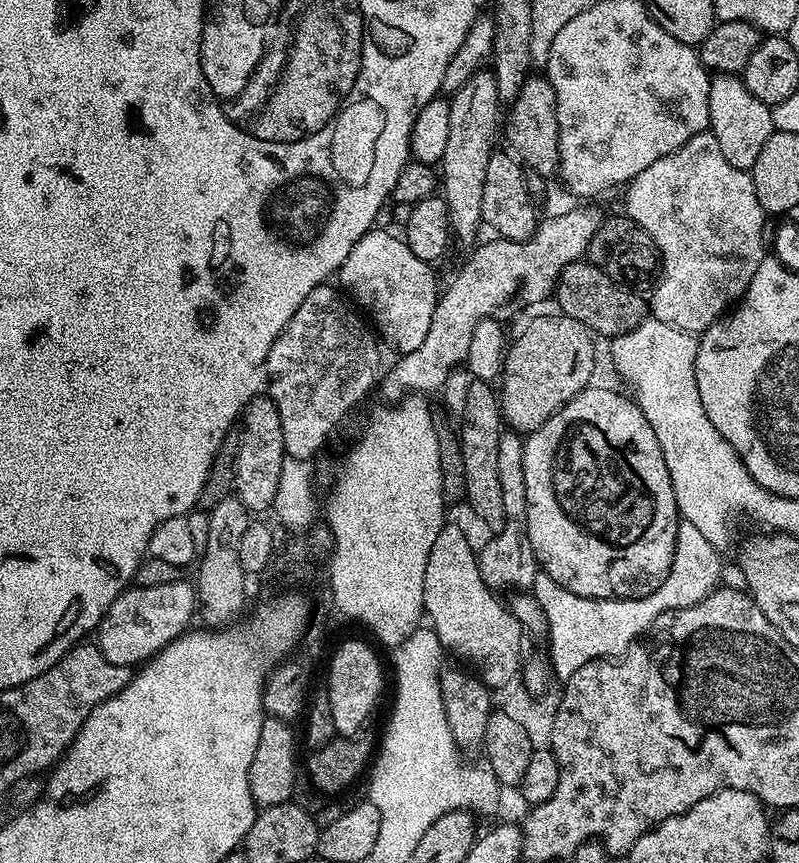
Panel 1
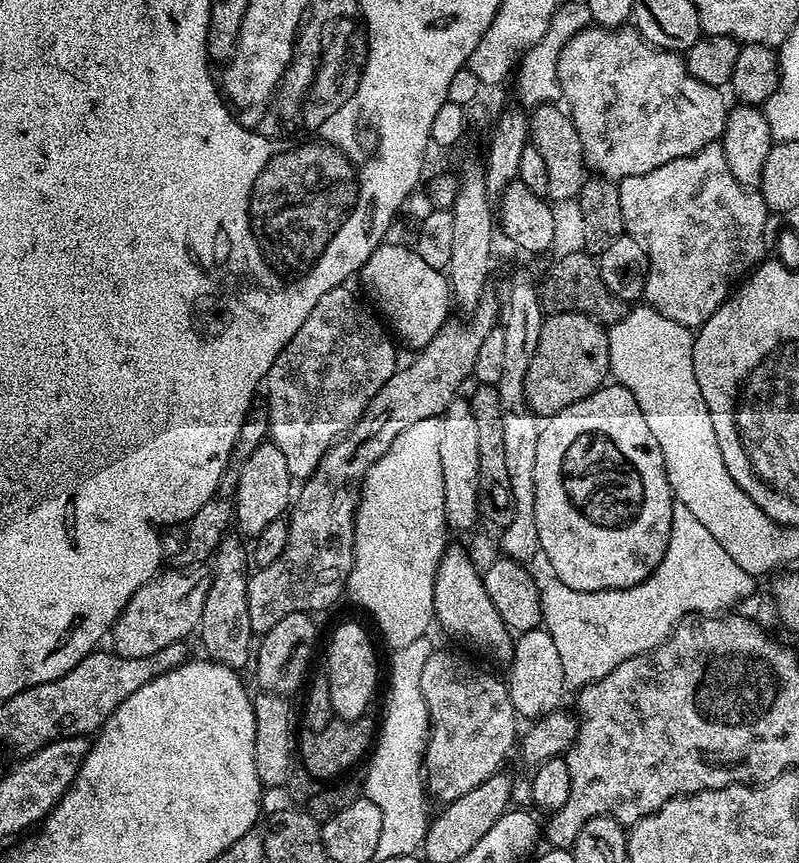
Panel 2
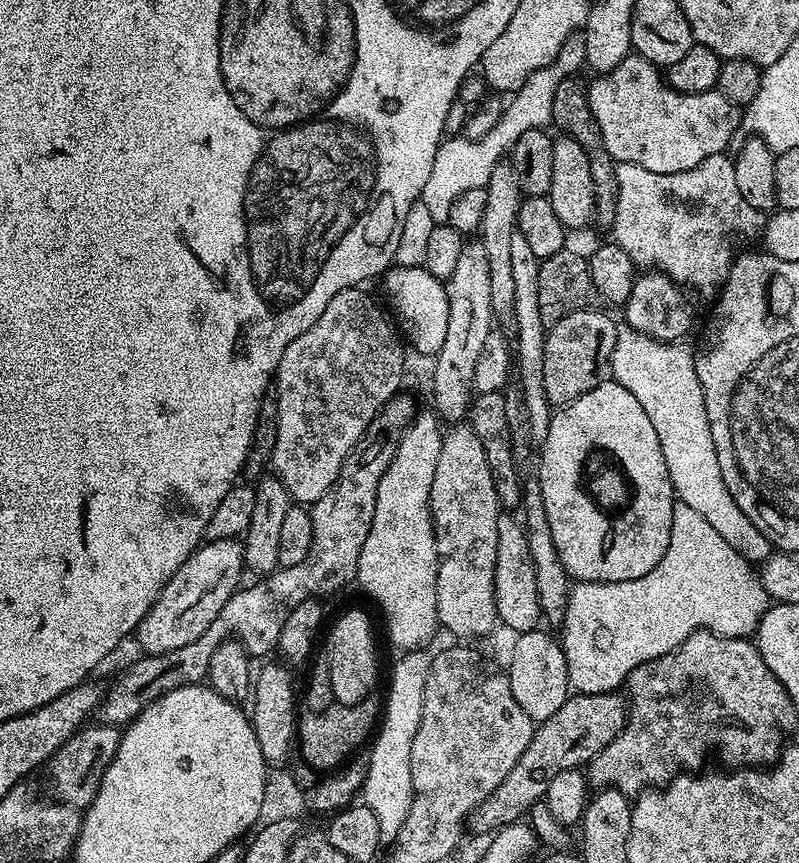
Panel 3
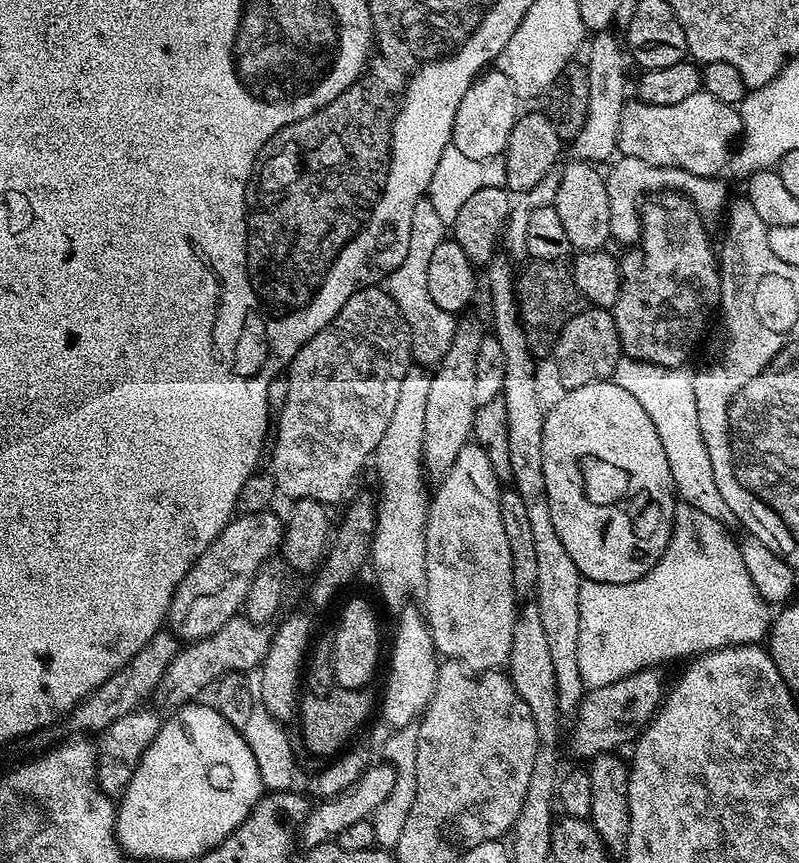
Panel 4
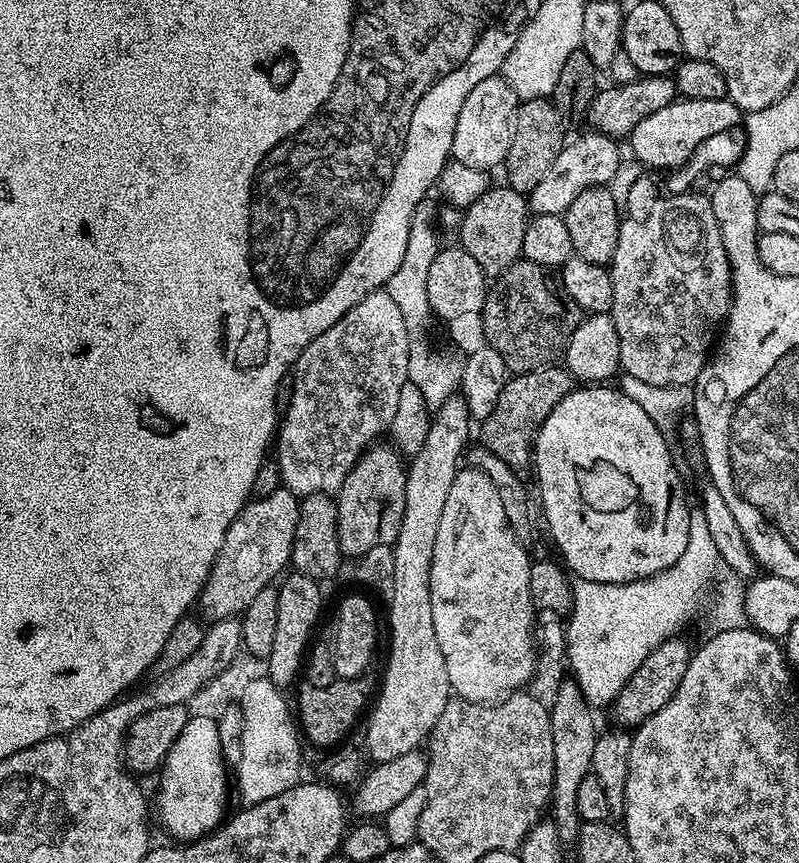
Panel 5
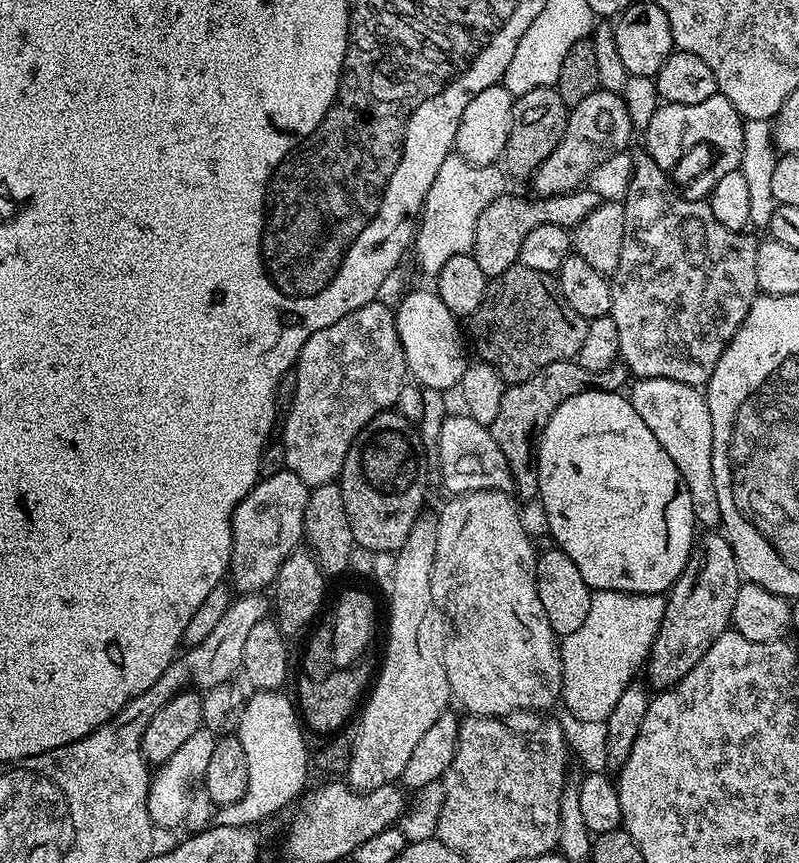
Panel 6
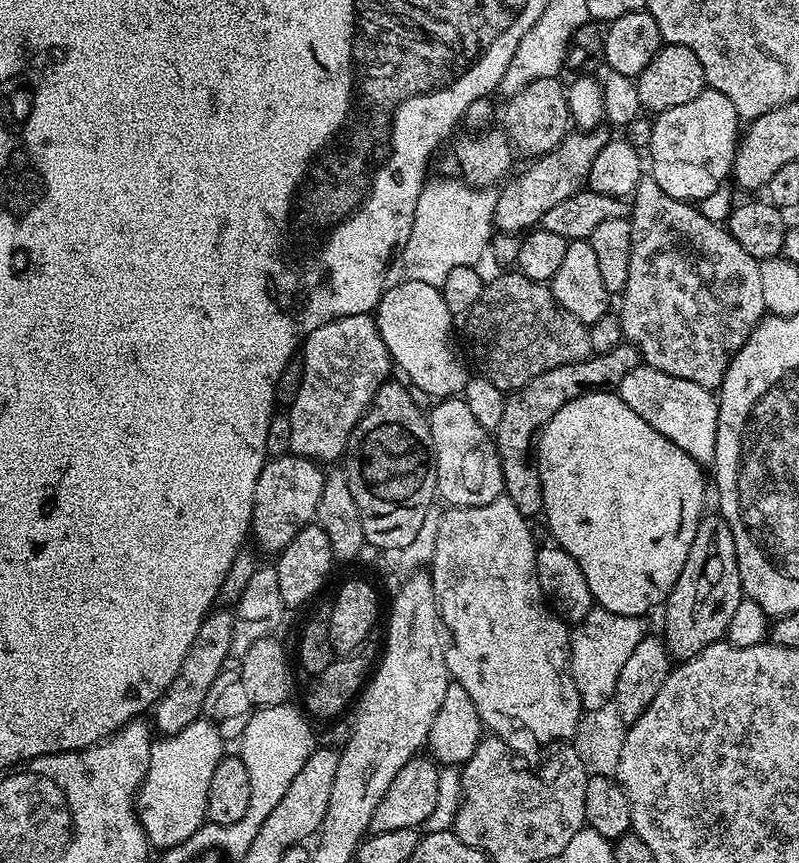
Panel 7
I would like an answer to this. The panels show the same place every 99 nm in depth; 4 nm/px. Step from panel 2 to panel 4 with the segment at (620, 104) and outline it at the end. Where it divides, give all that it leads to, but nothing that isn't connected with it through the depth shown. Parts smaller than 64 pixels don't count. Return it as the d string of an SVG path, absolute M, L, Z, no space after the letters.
M707 94L691 96L675 106L628 102L620 114L618 152L620 156L642 158L642 162L659 168L677 168L695 176L719 177L720 171L729 167L730 149L741 132L739 111Z

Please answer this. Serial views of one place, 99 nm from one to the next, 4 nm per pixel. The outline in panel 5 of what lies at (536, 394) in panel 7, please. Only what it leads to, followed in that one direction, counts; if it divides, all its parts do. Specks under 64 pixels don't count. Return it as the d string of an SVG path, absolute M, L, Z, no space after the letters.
M549 366L538 372L522 372L513 375L506 382L502 394L498 394L498 402L494 406L490 418L482 421L478 428L479 443L489 448L518 477L529 475L530 465L534 460L534 441L541 424L558 406L564 396L574 391L574 381L568 369L563 366Z

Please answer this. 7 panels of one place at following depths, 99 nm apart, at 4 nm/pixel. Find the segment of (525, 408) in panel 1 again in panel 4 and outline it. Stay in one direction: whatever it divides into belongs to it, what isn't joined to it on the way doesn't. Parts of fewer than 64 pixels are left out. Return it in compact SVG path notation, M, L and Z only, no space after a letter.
M585 307L561 330L556 340L556 372L565 389L611 380L622 355L616 317L609 309Z

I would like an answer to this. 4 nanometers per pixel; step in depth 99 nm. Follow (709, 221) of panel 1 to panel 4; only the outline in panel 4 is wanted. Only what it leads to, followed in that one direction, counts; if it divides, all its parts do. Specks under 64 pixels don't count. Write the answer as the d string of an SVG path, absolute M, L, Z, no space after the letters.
M620 156L619 159L611 165L612 169L607 169L606 179L608 182L608 197L610 198L610 230L612 231L612 240L615 243L624 244L623 246L635 245L640 238L640 214L642 211L642 201L645 199L644 192L656 192L652 194L672 193L687 196L689 202L696 207L697 212L705 218L711 218L725 211L729 203L728 188L723 184L723 179L715 176L695 176L686 170L677 168L659 168L653 164L642 162L642 158L630 158L629 156Z

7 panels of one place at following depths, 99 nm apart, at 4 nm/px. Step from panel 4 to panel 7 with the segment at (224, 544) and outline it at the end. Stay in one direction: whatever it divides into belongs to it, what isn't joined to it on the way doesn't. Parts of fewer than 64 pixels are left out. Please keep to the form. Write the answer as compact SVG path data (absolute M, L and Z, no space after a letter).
M287 454L285 456L271 457L265 463L264 468L258 474L258 482L254 486L254 506L252 507L251 535L272 554L279 554L283 548L300 530L316 519L318 510L318 498L322 498L322 486L324 485L325 469L315 460L307 460L304 456Z

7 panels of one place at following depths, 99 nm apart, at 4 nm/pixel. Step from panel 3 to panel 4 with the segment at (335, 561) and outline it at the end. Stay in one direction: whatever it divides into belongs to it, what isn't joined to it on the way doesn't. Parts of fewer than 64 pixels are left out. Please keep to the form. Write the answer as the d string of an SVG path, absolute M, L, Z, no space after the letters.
M243 614L230 618L230 622L226 622L226 626L222 626L222 630L218 630L213 636L181 647L180 653L174 658L174 662L170 662L170 666L166 666L166 674L162 674L158 686L152 691L151 703L160 710L175 710L203 697L200 695L207 688L209 691L227 672L248 674L251 673L251 668L252 671L259 669L266 658L271 638L272 632L265 625L250 622Z

